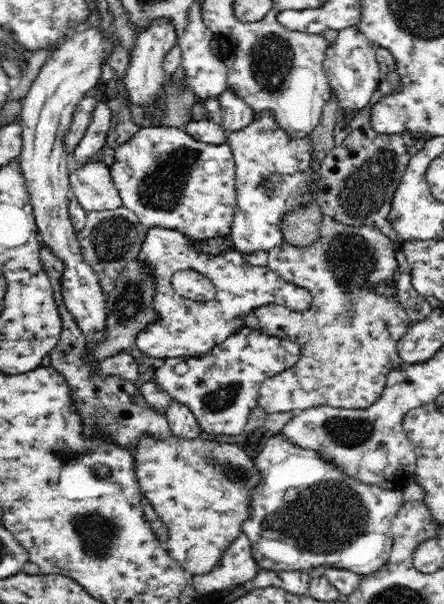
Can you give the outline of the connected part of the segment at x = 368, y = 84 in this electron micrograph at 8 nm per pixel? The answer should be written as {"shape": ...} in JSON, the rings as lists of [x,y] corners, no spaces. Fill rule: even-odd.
{"shape":[[[349,25],[345,29],[338,30],[338,35],[333,39],[333,43],[327,45],[325,59],[323,59],[323,69],[329,82],[329,91],[333,91],[335,99],[337,99],[337,119],[339,123],[355,119],[370,105],[372,95],[384,75],[377,61],[376,46],[372,39],[361,33],[357,25]]]}

